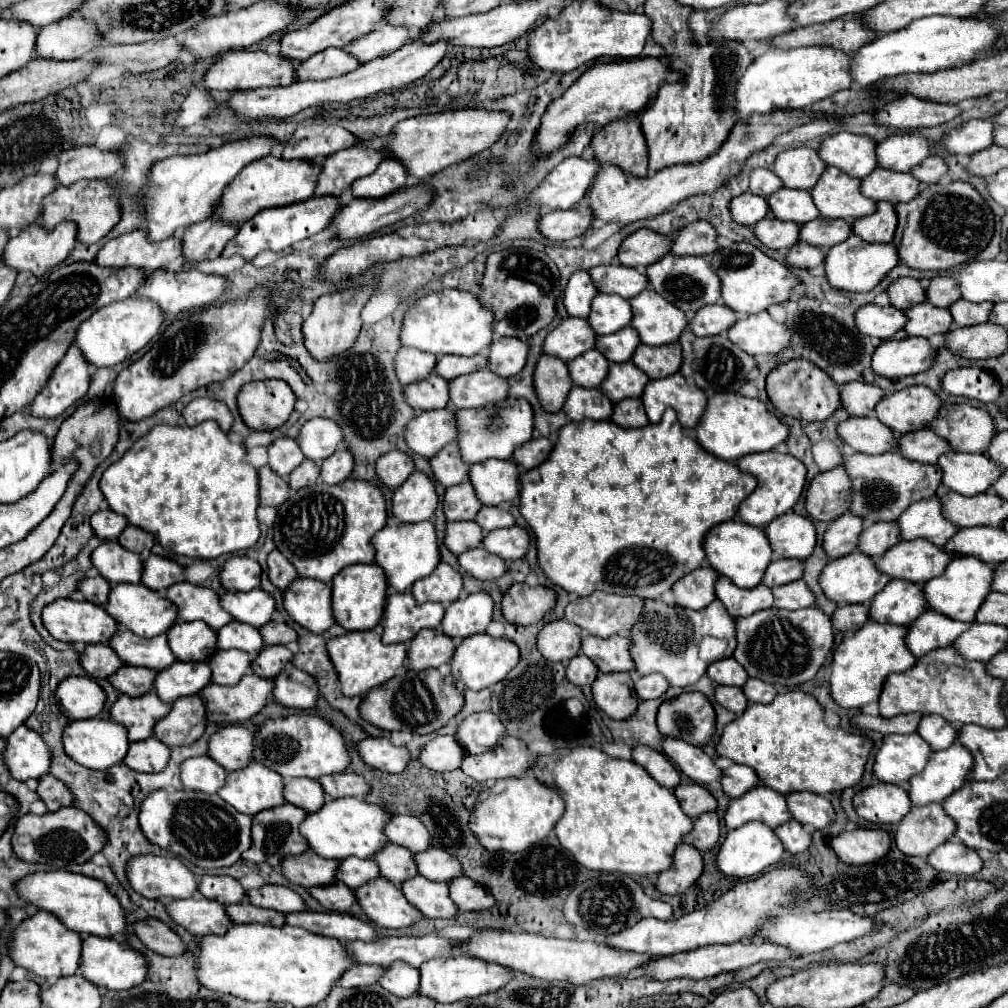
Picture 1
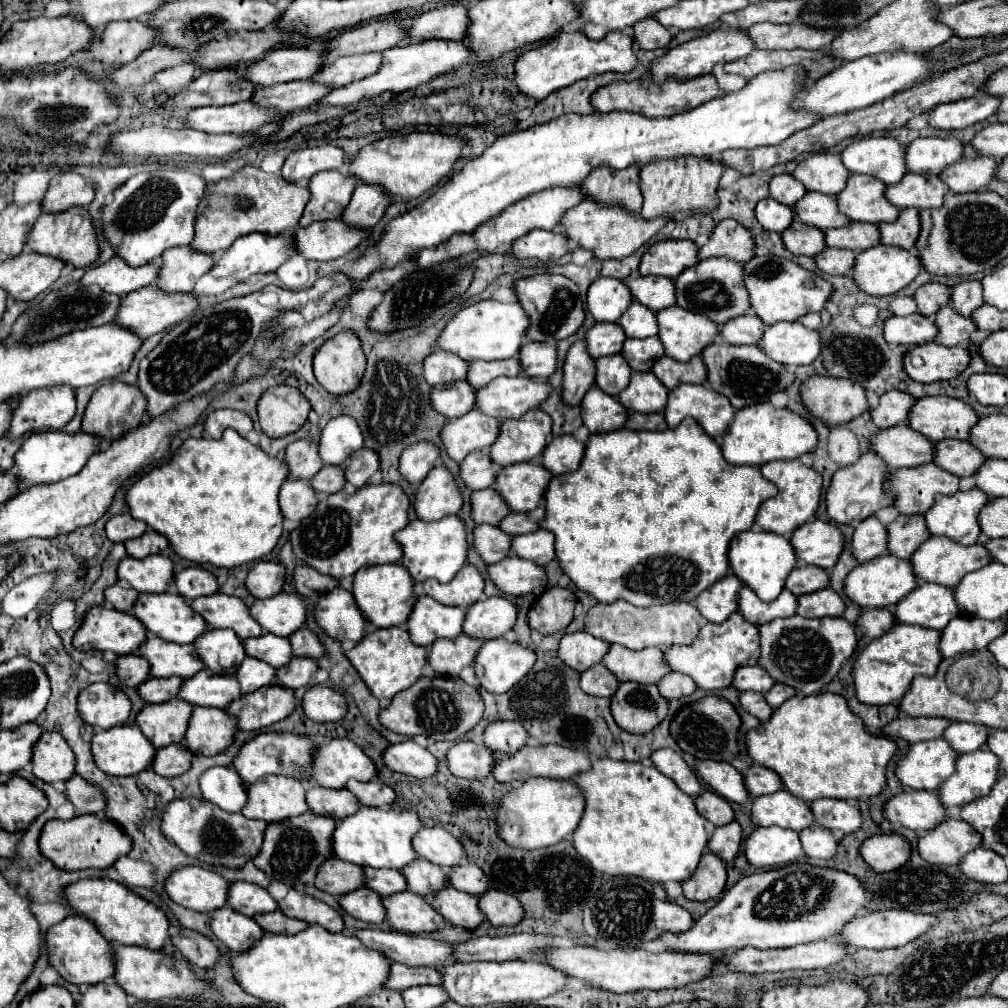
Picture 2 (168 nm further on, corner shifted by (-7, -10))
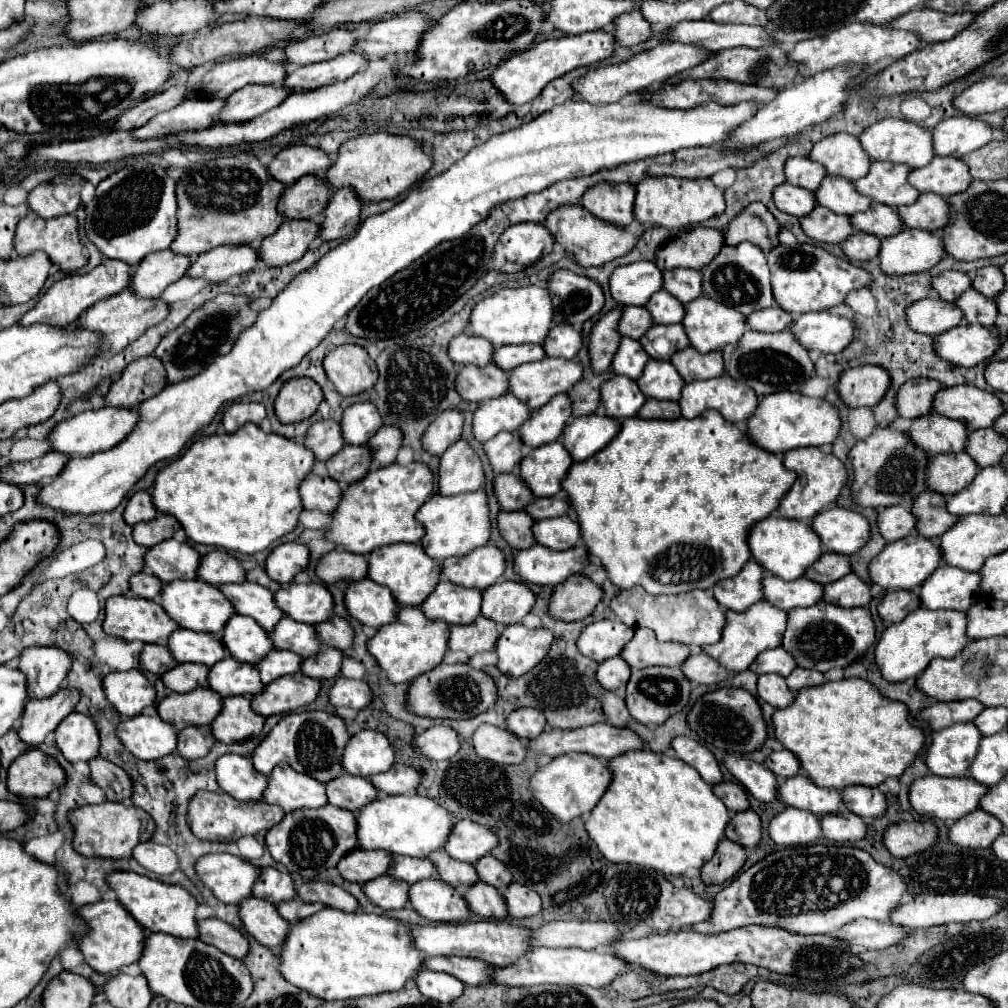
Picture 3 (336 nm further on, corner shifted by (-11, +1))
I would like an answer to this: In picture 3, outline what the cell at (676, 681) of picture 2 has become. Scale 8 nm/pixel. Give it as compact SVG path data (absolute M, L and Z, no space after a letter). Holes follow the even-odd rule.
M704 652L692 654L682 664L682 670L684 670L684 674L688 674L688 680L692 680L696 684L716 684L716 682L724 682L734 676L730 670L720 666L720 662L716 662L712 656L708 656Z

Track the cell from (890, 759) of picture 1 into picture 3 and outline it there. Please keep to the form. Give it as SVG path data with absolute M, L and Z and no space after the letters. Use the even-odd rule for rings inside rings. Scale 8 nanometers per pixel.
M972 722L952 724L952 726L948 726L948 728L940 730L940 732L934 732L934 742L930 744L928 754L926 754L926 764L928 764L930 772L938 774L938 776L954 776L954 778L966 776L972 760L978 754L980 740L982 740L982 734Z

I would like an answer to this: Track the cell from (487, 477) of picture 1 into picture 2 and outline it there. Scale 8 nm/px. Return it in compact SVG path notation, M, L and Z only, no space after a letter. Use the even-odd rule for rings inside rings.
M538 463L508 465L496 471L494 489L512 513L526 513L538 507L550 477Z

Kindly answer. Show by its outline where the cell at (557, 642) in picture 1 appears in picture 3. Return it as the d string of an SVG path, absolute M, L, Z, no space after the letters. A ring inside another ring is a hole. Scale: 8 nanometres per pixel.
M600 620L588 624L580 634L580 652L596 662L620 656L626 642L630 642L634 630L620 620Z

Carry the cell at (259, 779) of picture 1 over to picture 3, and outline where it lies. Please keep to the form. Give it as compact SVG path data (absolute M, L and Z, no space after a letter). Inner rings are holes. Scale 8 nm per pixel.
M280 764L268 778L264 800L278 804L284 812L300 808L320 808L328 804L326 786L306 774L292 770L288 764Z

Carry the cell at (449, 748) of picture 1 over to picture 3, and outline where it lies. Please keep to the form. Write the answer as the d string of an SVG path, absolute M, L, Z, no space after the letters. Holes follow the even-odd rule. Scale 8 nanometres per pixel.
M482 724L472 736L472 744L480 758L500 764L520 764L528 756L528 740L492 724Z

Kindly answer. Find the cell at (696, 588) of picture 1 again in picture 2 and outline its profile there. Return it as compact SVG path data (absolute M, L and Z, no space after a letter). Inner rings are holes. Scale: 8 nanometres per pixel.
M726 575L696 597L696 609L710 623L722 623L736 611L736 593L740 589L736 575Z

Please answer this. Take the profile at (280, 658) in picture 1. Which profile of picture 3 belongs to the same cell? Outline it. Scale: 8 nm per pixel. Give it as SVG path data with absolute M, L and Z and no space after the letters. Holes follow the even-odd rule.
M326 648L322 650L320 654L316 654L316 658L308 658L304 660L304 666L302 666L302 672L310 678L318 678L318 680L324 680L324 678L336 678L340 674L340 666L342 666L342 660L346 658L346 654L342 650L336 650L336 648Z

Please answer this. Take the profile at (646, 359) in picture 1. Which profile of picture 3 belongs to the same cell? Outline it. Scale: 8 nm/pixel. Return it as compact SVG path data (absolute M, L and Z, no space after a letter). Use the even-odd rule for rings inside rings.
M688 346L680 352L676 352L670 362L676 366L676 370L680 370L680 376L686 382L716 378L724 372L724 360L722 360L720 350L716 350L712 354L700 354L696 348Z

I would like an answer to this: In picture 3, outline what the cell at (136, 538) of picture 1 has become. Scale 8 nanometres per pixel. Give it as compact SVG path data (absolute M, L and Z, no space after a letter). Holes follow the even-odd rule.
M158 514L150 522L138 522L134 526L134 540L140 546L152 548L162 540L168 540L174 536L174 532L180 528L180 522L174 516L168 514Z

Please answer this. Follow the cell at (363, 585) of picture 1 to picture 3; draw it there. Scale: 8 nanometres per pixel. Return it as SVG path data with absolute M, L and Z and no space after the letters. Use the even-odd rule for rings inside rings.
M398 542L392 546L382 546L380 550L374 550L370 554L368 564L370 564L368 576L378 584L388 586L400 606L420 606L440 580L440 562L430 558L420 544Z

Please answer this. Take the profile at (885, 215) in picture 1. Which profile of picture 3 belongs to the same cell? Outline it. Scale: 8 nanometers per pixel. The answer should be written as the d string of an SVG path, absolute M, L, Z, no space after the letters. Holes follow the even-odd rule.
M924 192L920 198L910 206L898 208L900 218L904 220L906 228L920 228L920 230L942 230L950 218L950 206L944 196L934 192Z

